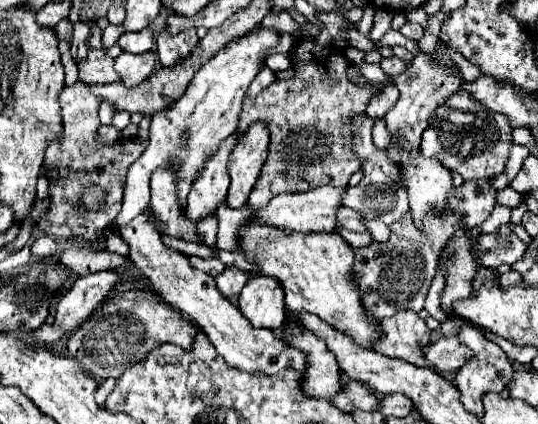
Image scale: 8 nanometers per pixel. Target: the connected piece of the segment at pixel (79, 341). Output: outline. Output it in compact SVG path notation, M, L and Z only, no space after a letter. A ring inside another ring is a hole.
M125 291L109 295L101 307L93 311L93 317L89 317L89 321L85 321L85 325L69 337L67 349L85 373L89 373L95 381L103 381L107 377L121 377L127 367L141 361L161 343L175 343L183 349L191 349L193 335L195 329L191 323L183 321L177 313L171 313L151 293Z

